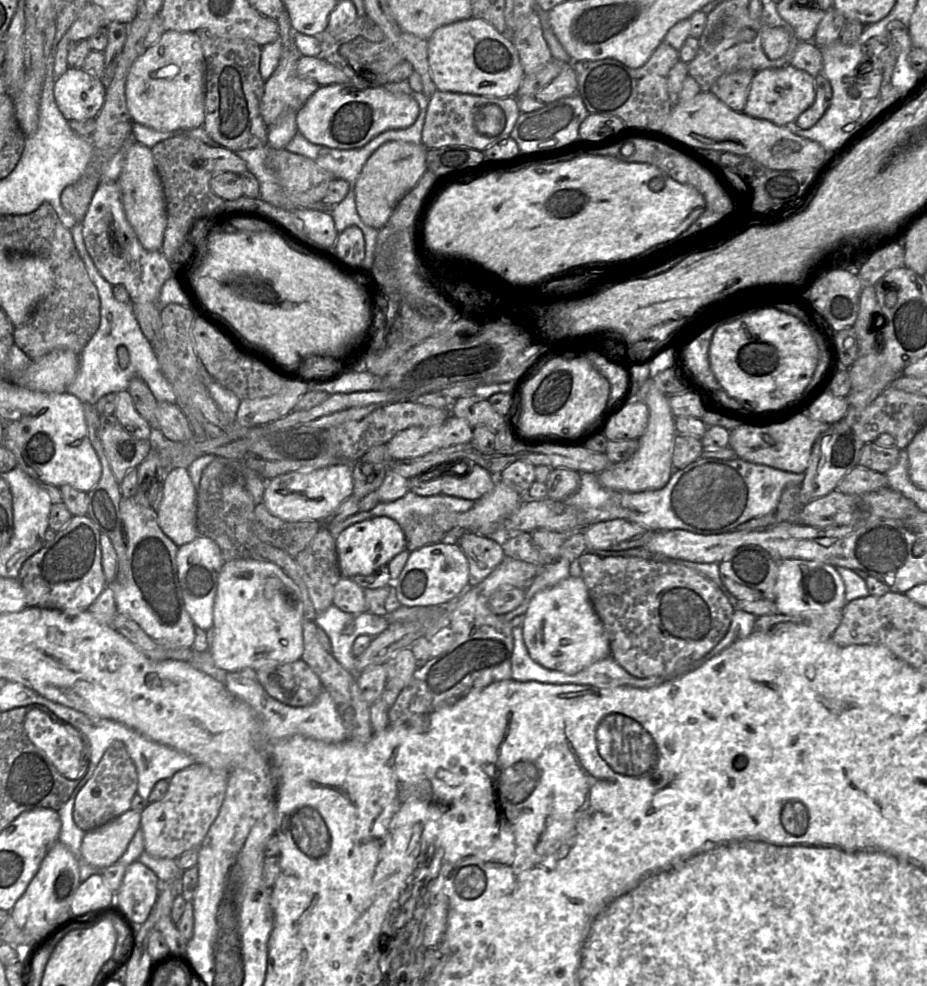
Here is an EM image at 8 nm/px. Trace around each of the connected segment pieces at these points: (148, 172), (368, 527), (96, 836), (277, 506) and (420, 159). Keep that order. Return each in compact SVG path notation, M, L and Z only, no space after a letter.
M134 142L126 153L118 186L128 222L141 245L149 251L161 251L166 228L166 206L161 178L157 172L151 149Z
M386 516L373 517L350 525L336 538L338 564L342 577L370 575L406 550L406 538L401 526Z
M129 809L109 823L85 832L81 845L85 861L98 869L115 864L140 828L140 821L141 812Z
M351 464L292 471L266 482L263 503L272 515L285 521L323 521L353 495L353 489Z
M390 141L381 145L363 166L355 184L356 210L372 228L383 228L400 200L412 190L427 171L427 150L423 144Z

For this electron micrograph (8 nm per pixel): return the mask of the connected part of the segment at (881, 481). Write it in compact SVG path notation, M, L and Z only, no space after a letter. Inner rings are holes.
M857 465L848 472L838 485L838 490L845 494L865 494L888 487L885 474Z

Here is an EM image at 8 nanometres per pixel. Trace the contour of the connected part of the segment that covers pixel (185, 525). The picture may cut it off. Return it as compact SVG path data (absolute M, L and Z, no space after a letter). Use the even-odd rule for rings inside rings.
M183 467L168 472L162 487L164 496L157 510L158 524L163 533L180 547L199 535L196 527L197 488L188 469Z

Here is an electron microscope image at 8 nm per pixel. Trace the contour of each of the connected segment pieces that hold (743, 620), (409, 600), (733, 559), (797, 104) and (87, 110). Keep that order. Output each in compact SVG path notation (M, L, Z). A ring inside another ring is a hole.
M741 609L734 610L730 627L722 640L704 657L686 666L682 670L682 673L690 672L699 668L705 662L721 653L733 643L749 636L753 631L756 619L757 616L751 613L748 613Z
M437 542L419 548L410 556L393 584L401 605L433 606L447 603L458 597L469 587L469 563L456 542Z
M747 546L736 550L719 563L721 577L757 590L763 599L775 600L778 563L760 547Z
M792 64L767 68L754 75L743 112L748 116L771 121L781 126L792 126L799 115L814 101L815 77Z
M68 67L56 77L53 93L57 107L68 122L95 118L105 100L102 80L82 68Z

